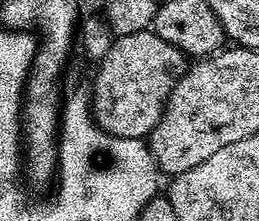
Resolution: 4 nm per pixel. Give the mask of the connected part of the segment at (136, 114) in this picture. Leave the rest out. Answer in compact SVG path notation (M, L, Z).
M149 28L142 32L130 32L130 36L113 37L110 52L106 52L106 56L99 59L97 66L100 67L96 70L96 79L92 82L92 90L90 89L93 120L110 136L144 140L158 124L170 92L184 74L186 56L178 48L174 48L174 44L166 44L162 36Z

